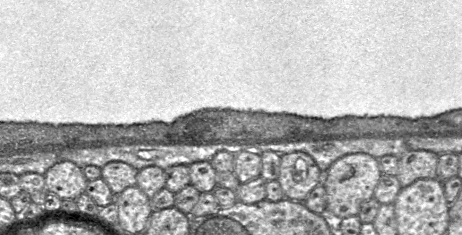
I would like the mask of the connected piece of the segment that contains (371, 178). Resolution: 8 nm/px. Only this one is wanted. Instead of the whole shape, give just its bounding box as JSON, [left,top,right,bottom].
[320,153,381,219]

